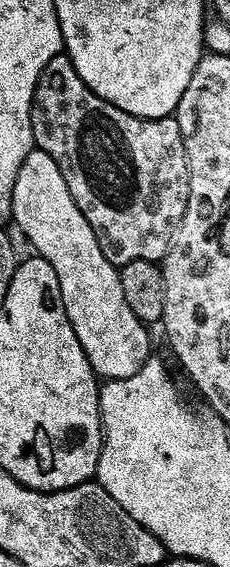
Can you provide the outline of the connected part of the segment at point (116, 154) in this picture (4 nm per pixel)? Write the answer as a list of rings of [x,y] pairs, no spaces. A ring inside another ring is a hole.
[[[65,54],[49,58],[31,103],[34,147],[53,158],[71,188],[73,201],[88,219],[109,262],[122,266],[138,260],[162,261],[171,244],[175,225],[185,214],[191,191],[187,181],[187,155],[181,126],[174,115],[146,120],[105,102],[83,84],[73,62]],[[103,160],[103,176],[95,176],[95,163]]]

